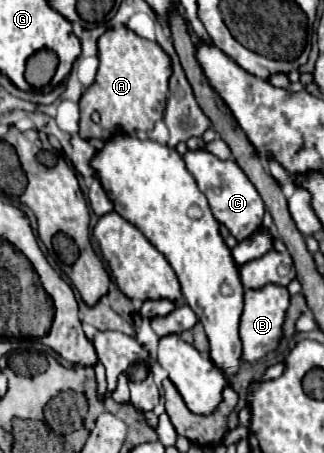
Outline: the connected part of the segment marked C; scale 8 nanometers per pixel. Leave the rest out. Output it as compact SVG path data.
M205 149L187 151L183 155L183 159L187 163L187 169L195 177L201 193L207 197L215 219L219 223L223 223L237 241L247 239L251 233L255 233L261 227L265 205L263 205L255 185L251 185L251 181L247 181L247 175L239 169L239 165L235 165L233 159L221 161L221 159L217 159L213 153L209 153Z

